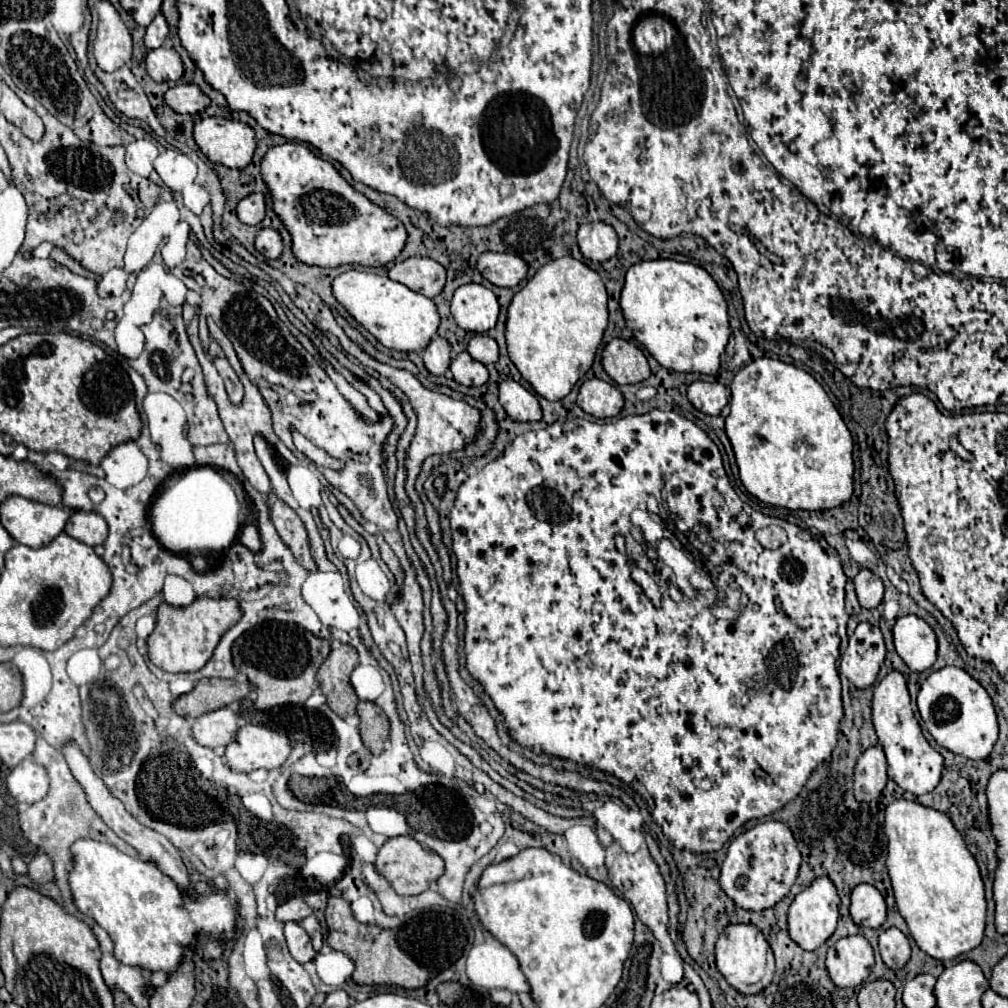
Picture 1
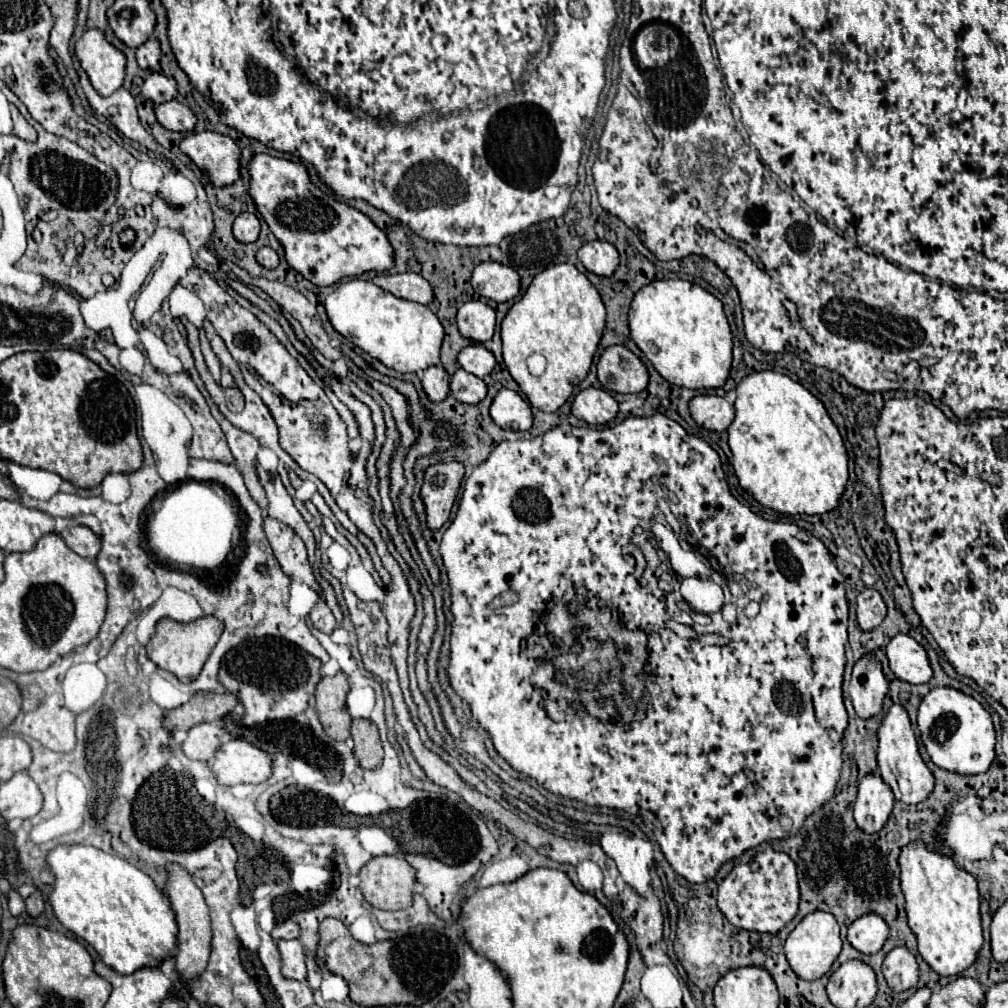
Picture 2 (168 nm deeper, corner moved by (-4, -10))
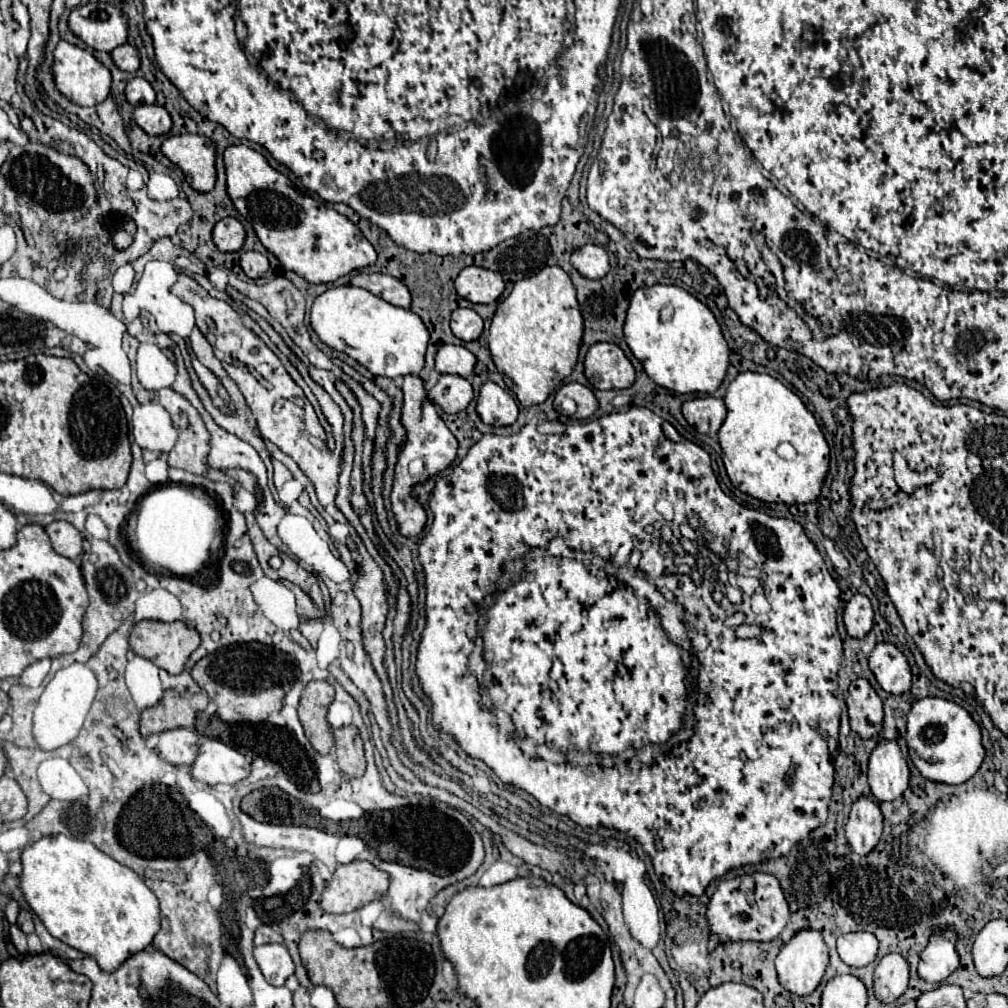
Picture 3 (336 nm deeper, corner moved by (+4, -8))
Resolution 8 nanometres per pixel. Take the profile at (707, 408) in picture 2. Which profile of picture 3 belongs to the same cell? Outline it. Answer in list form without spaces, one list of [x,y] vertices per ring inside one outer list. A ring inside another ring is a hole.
[[[705,396],[705,398],[695,398],[689,402],[683,402],[683,416],[685,420],[695,426],[701,434],[717,434],[723,420],[725,420],[727,408],[721,398]]]

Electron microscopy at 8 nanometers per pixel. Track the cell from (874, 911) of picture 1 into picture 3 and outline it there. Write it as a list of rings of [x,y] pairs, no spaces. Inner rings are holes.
[[[849,932],[837,938],[837,952],[849,966],[867,966],[875,960],[877,938],[871,932]]]

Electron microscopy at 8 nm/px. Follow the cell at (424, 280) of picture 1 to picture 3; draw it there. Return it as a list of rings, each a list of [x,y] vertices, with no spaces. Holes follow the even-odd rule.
[[[361,272],[361,274],[355,274],[349,284],[365,288],[365,290],[381,296],[383,300],[387,300],[393,306],[401,306],[401,308],[411,306],[409,288],[401,280],[397,280],[389,274],[365,274],[365,272]]]

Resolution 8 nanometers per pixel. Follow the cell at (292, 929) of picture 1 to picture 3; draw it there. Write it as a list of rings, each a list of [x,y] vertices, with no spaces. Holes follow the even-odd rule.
[[[263,944],[253,950],[255,960],[265,976],[265,980],[273,986],[283,986],[285,980],[293,974],[293,960],[285,944]]]

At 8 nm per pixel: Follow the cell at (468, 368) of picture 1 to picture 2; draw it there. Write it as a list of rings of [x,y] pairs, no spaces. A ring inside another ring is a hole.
[[[457,368],[451,376],[451,394],[463,404],[479,404],[487,396],[487,386],[481,378]]]

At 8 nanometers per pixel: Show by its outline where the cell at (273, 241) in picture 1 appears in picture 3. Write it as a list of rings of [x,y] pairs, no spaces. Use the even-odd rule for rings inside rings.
[[[241,252],[239,264],[249,278],[261,278],[269,270],[269,260],[261,252]]]

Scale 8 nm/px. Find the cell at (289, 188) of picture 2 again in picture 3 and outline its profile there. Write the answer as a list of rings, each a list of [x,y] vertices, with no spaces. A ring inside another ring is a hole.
[[[237,144],[229,146],[223,156],[227,192],[235,208],[251,222],[261,244],[279,258],[285,270],[299,274],[307,282],[327,284],[377,262],[375,248],[349,218],[331,206],[297,192],[293,182],[271,168],[263,154],[245,144]]]

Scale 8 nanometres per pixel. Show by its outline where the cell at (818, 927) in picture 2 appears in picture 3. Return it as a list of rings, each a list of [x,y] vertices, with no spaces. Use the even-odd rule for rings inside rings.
[[[813,928],[795,932],[793,938],[777,954],[775,966],[777,966],[781,986],[785,986],[789,992],[793,992],[797,996],[811,994],[819,986],[819,982],[825,974],[825,968],[829,966],[829,948],[827,948],[821,932],[813,930]]]

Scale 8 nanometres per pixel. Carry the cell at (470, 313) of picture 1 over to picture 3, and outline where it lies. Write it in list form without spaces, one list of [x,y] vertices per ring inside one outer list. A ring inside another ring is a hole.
[[[457,308],[451,316],[451,330],[463,342],[477,340],[483,332],[483,318],[471,308]]]

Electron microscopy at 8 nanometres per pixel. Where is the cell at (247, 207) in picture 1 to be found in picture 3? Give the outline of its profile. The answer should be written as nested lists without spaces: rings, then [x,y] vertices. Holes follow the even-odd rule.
[[[223,218],[213,228],[213,242],[221,252],[239,252],[245,242],[245,228],[237,218]]]

